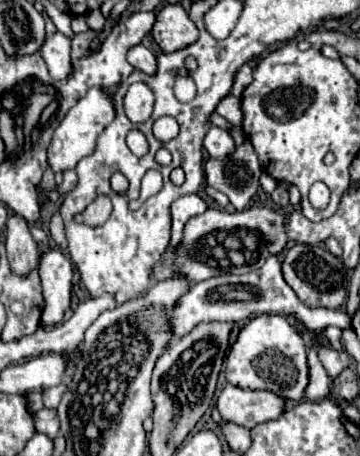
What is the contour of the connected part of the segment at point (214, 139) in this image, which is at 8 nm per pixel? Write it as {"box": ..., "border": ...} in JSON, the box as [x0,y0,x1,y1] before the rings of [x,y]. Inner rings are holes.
{"box":[204,127,236,159],"border":[[[210,127],[210,131],[204,137],[204,149],[212,159],[226,159],[230,153],[236,151],[236,145],[228,131],[220,127]]]}

